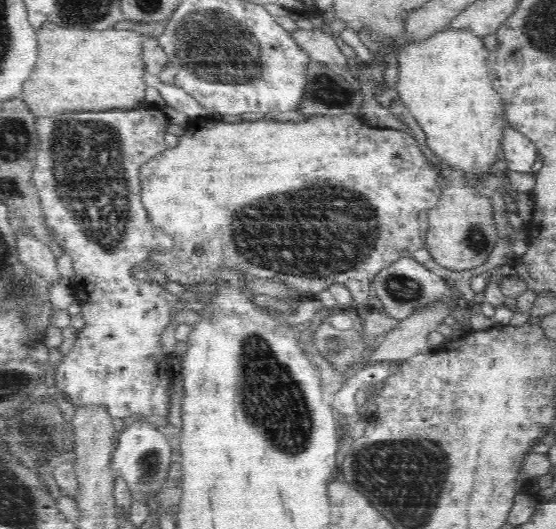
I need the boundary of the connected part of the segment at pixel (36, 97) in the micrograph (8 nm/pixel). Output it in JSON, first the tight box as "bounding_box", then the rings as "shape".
{"bounding_box":[19,22,147,119],"shape":[[[45,22],[37,31],[37,37],[38,58],[31,75],[23,83],[19,96],[37,119],[86,110],[131,110],[145,104],[147,86],[143,80],[145,72],[142,58],[143,37],[139,33],[117,30],[115,27],[105,30],[87,27],[62,28],[53,22]]]}

